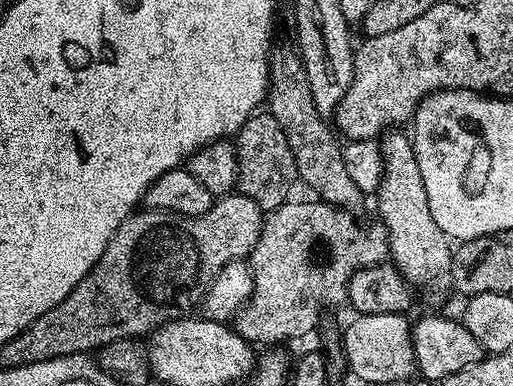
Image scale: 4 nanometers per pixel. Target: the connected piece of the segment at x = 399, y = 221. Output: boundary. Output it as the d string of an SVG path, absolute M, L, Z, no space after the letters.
M389 130L379 141L384 159L384 177L374 193L378 218L388 231L388 254L391 263L404 275L413 289L425 288L428 292L449 291L452 275L453 241L434 222L430 214L430 198L426 198L426 182L418 170L412 149L412 137L404 130Z

